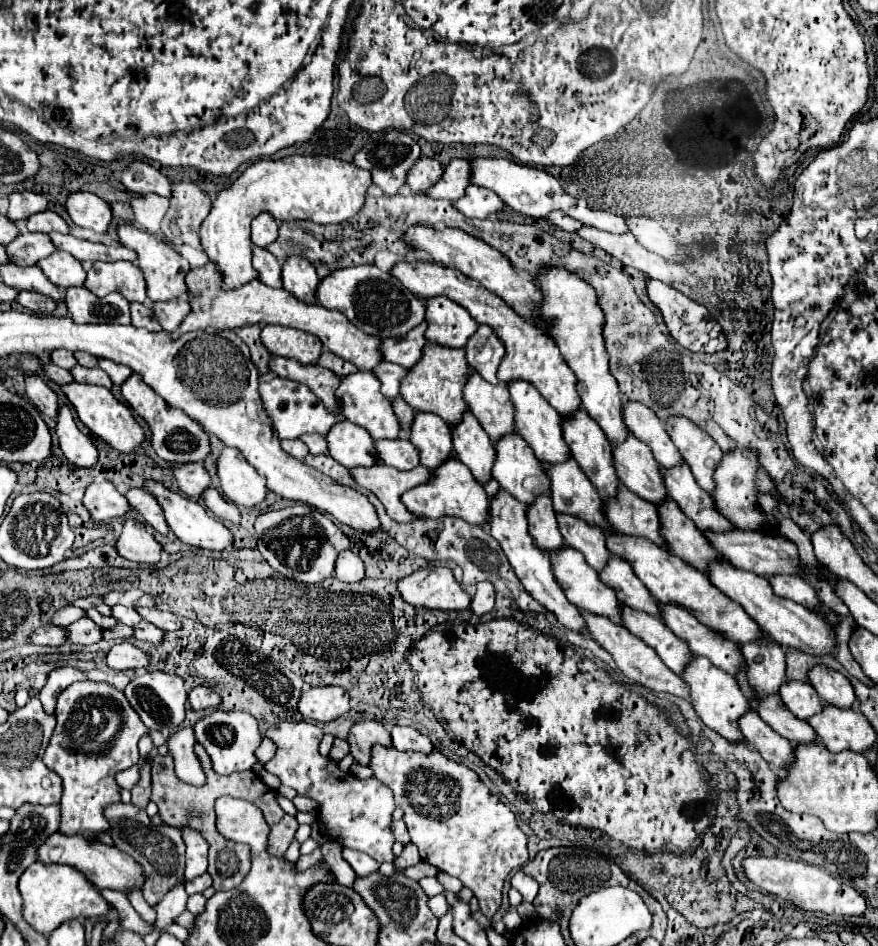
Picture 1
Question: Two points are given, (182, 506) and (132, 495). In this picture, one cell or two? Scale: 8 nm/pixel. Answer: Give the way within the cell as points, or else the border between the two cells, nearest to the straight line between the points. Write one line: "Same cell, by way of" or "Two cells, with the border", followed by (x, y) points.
Two cells, with the border (144, 487), (146, 491), (153, 494), (159, 501), (172, 533)

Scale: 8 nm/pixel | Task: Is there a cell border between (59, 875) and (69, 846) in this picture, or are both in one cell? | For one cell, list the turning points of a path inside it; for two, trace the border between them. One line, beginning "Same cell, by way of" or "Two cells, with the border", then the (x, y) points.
Two cells, with the border (36, 861), (45, 866), (51, 864), (72, 866), (100, 891)

